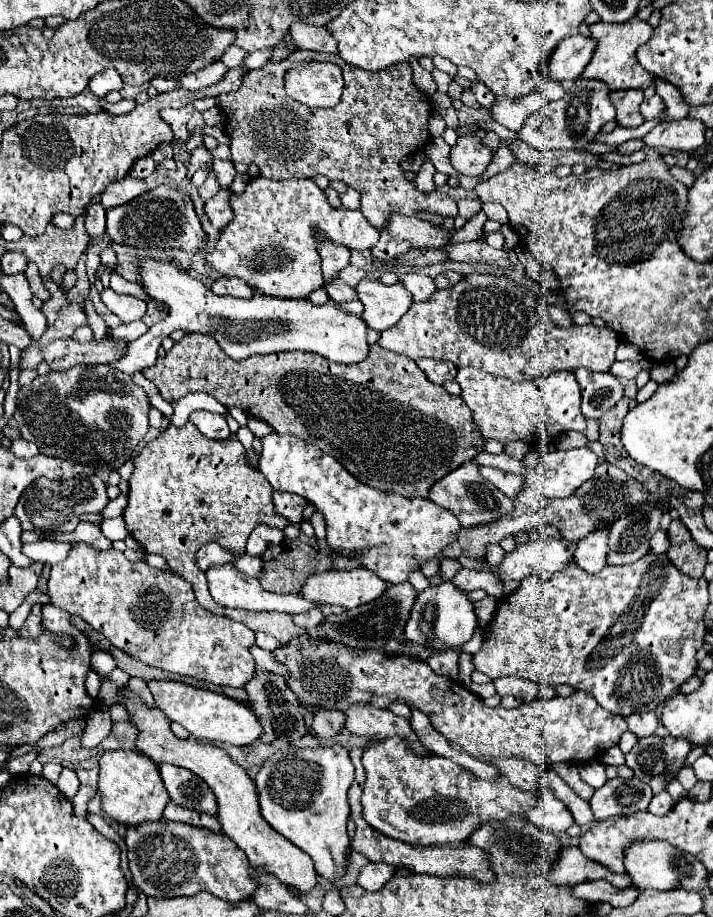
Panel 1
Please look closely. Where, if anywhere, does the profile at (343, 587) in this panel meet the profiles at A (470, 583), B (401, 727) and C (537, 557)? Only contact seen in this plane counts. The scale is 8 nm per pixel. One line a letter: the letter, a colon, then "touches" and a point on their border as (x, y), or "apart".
A: apart
B: apart
C: apart

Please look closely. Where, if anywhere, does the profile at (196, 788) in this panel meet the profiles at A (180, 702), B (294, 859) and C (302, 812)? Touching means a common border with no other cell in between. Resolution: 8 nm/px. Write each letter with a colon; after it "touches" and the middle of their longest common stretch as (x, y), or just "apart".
A: apart
B: touches (198, 776)
C: apart

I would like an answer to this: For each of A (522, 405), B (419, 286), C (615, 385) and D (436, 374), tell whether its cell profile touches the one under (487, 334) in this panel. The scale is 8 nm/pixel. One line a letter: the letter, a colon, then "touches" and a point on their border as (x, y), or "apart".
A: touches (509, 378)
B: touches (427, 298)
C: touches (590, 369)
D: touches (438, 360)

